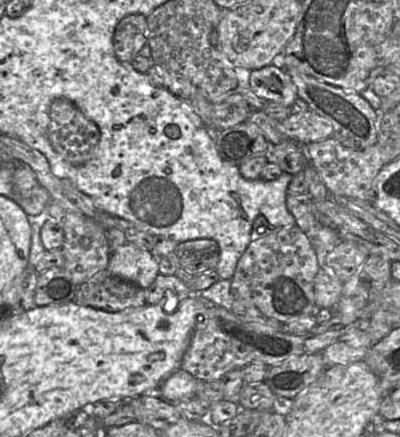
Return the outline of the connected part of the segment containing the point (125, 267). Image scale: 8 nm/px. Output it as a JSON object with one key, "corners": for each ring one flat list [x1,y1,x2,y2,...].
{"corners":[[125,243,111,254,107,269,115,277,146,289,159,274,159,263,152,252]]}

